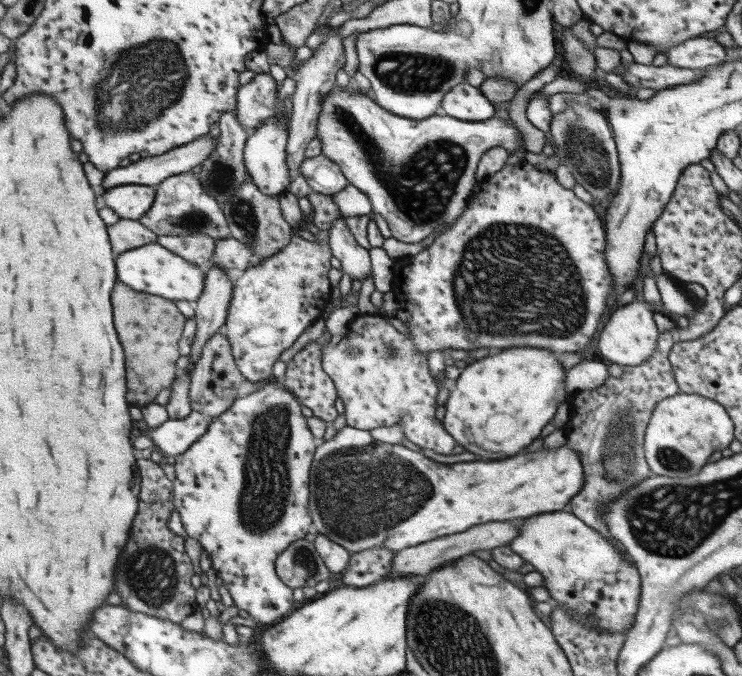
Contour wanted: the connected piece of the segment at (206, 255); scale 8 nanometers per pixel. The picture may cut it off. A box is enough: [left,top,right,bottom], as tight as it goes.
[155,233,216,269]

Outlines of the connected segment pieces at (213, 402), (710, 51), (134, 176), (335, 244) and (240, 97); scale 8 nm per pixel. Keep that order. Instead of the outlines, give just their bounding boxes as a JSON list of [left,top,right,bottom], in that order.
[[189,332,267,417],[665,37,725,70],[100,134,221,190],[329,215,373,283],[237,72,277,133]]

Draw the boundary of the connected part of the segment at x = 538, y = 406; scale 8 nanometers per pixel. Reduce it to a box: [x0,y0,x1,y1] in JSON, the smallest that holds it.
[444,348,569,461]

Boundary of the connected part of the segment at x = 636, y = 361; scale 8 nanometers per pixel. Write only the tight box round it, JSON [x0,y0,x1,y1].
[596,301,659,368]

